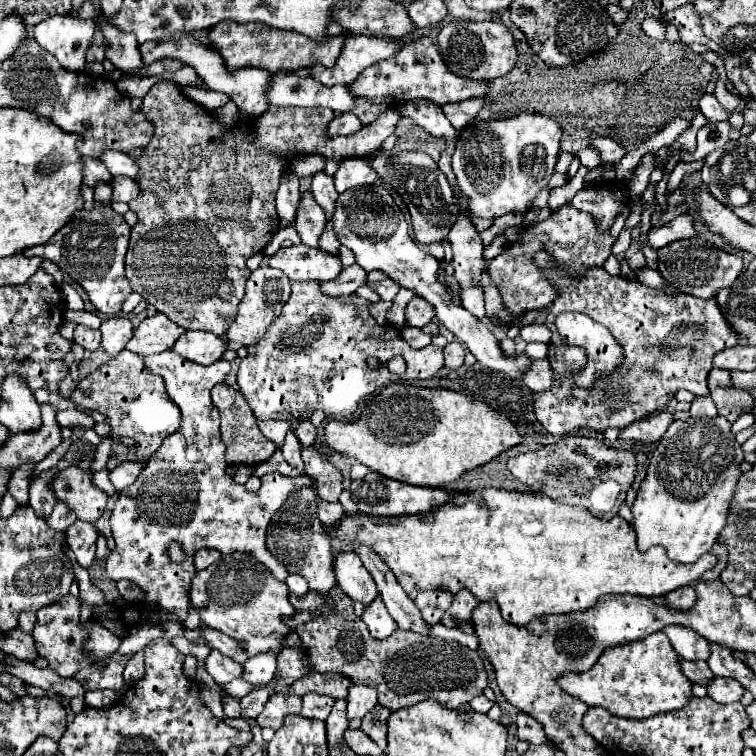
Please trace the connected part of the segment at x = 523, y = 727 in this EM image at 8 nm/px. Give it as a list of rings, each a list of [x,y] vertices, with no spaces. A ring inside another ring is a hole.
[[[520,713],[516,725],[518,725],[518,739],[528,741],[530,745],[540,745],[540,743],[546,743],[548,741],[542,725],[536,719],[532,719],[530,715]]]

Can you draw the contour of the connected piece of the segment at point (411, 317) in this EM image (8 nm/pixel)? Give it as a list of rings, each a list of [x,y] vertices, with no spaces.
[[[414,297],[408,305],[406,305],[406,321],[404,327],[424,327],[434,319],[436,311],[432,309],[432,305],[428,305],[428,301]]]

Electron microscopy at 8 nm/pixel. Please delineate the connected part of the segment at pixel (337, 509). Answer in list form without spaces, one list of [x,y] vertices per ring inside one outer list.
[[[318,501],[318,519],[322,523],[332,523],[336,517],[344,515],[346,511],[342,509],[342,505],[336,501],[336,503],[324,503],[324,501]]]

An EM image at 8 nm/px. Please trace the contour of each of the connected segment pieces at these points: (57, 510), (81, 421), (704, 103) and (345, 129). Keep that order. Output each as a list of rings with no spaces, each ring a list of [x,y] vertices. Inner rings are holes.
[[[60,501],[54,505],[54,511],[48,517],[48,527],[54,531],[66,531],[70,525],[76,523],[76,515],[72,513],[72,509],[68,509],[68,505],[60,505]]]
[[[68,409],[68,411],[58,411],[56,413],[56,423],[60,427],[94,427],[94,419],[86,413],[80,413],[76,409]]]
[[[704,93],[702,99],[698,101],[698,107],[700,107],[700,113],[706,117],[708,123],[728,123],[728,117],[730,117],[730,111],[726,111],[718,99],[714,95],[708,95]]]
[[[344,113],[332,119],[332,123],[328,125],[328,135],[354,135],[356,131],[360,131],[364,125],[362,121],[354,115],[354,113]]]

